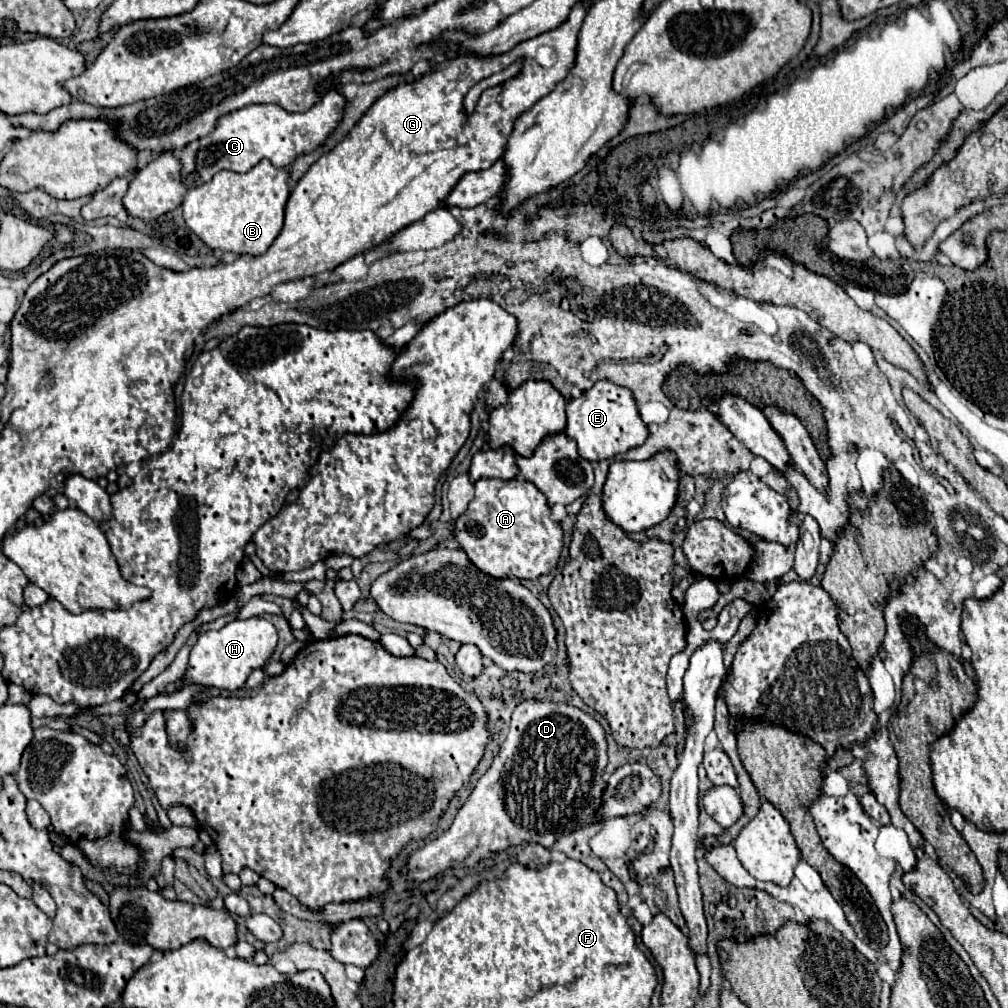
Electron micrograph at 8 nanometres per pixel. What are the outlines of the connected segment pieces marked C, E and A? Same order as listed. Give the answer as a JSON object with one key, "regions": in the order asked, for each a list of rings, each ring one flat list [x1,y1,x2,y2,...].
{"regions":[[[330,90,320,102,316,102,306,112,292,114,280,108,278,104,254,104,230,112,218,120,216,128,208,136,202,136,200,140,194,140,184,148,184,154,180,158,182,180,188,184,188,188,196,188,200,184,210,182,212,176,220,170,248,172,262,158,268,158,276,168,288,168,290,164,294,164,298,156,310,154,326,142,324,126,328,138,344,118,344,108,346,108,346,98,338,90]],[[598,380,590,390,582,392,582,396,572,398,566,406,566,416,566,436,578,442,580,456,590,462,608,460,620,452,644,444,648,438,648,426,640,418,632,392,624,386,612,384,610,380]],[[480,478,474,484,476,494,468,504,468,510,454,520,454,538,468,560,480,568,480,572,492,578,520,578,536,580,556,568,564,532,554,522,552,510,544,500,544,494,528,480,492,480]]]}

